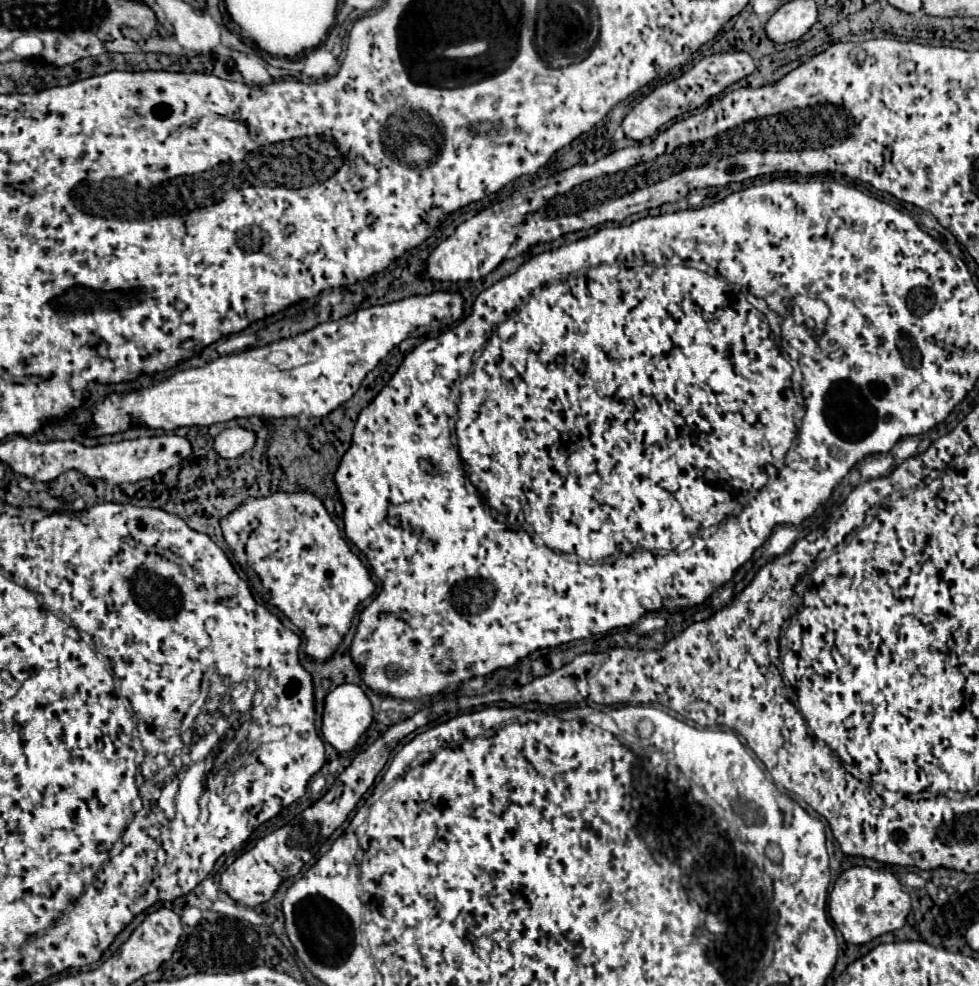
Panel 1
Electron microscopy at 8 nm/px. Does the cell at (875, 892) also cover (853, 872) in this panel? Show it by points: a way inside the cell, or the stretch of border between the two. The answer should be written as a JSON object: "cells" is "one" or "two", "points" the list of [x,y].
{"cells":"one","points":[[882,893],[885,881]]}

